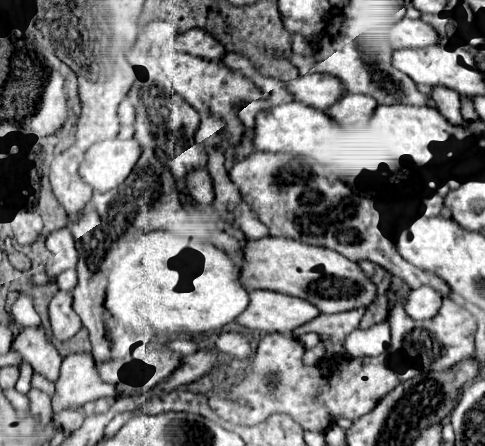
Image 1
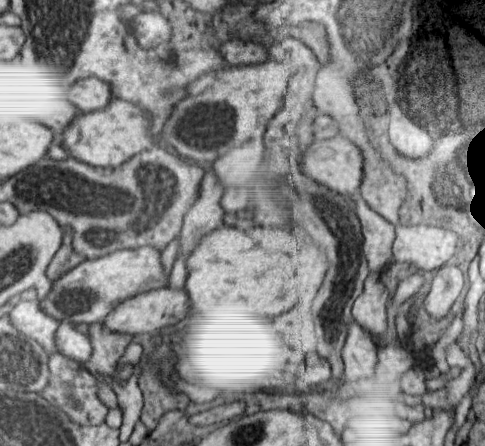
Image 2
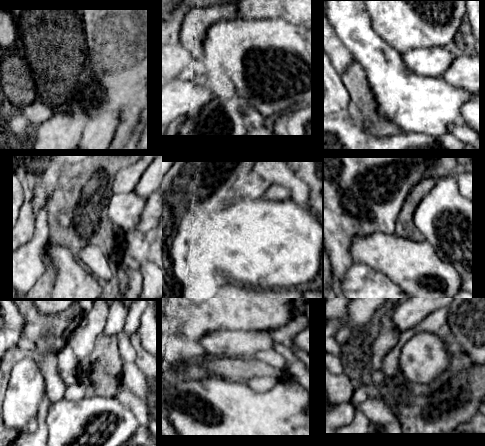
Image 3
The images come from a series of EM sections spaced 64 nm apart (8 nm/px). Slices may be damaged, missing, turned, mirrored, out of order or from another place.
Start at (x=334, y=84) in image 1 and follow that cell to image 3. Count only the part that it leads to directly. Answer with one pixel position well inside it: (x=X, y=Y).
(x=431, y=62)

